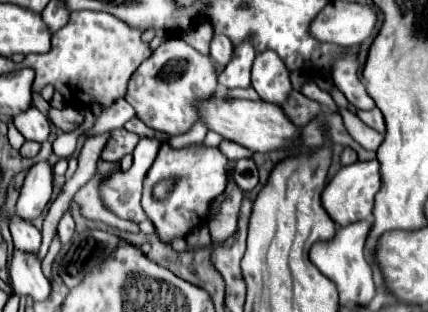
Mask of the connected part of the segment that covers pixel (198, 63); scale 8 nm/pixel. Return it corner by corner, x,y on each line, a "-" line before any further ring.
167,39
139,65
137,73
133,73
125,99
135,109
137,119
141,119
147,127
169,135
179,135
189,131
197,121
193,103
201,97
213,95
215,87
217,73
213,59
187,45
183,39

